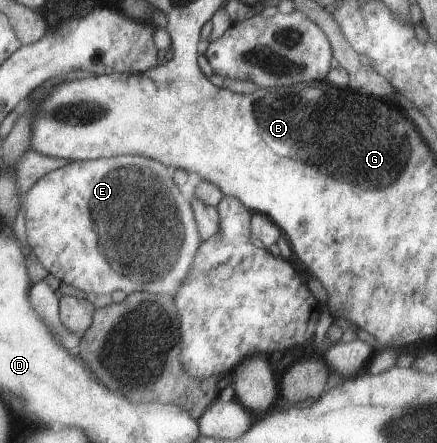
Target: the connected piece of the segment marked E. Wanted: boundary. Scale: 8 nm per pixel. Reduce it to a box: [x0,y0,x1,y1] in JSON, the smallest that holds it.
[23,155,203,296]

